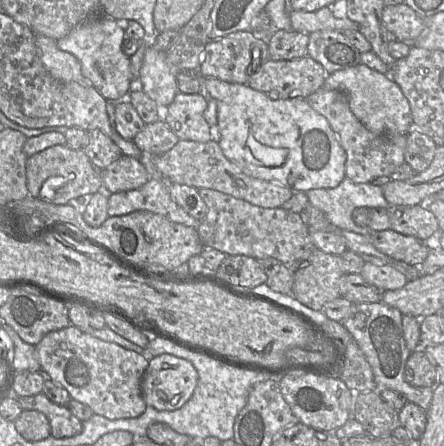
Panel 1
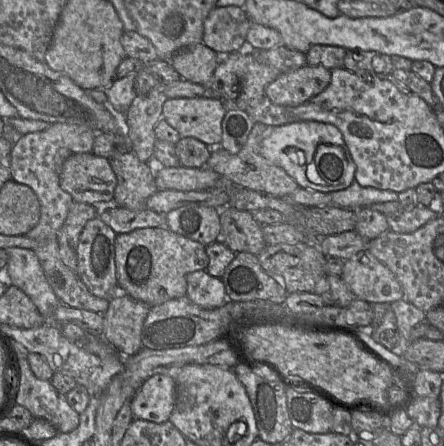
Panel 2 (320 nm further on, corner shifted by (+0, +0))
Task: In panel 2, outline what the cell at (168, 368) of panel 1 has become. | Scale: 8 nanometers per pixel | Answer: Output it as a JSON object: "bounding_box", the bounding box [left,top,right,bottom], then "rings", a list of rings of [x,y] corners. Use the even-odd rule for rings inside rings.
{"bounding_box":[131,374,176,423],"rings":[[[156,374],[141,385],[131,401],[134,419],[164,423],[176,405],[176,382],[171,376]]]}

